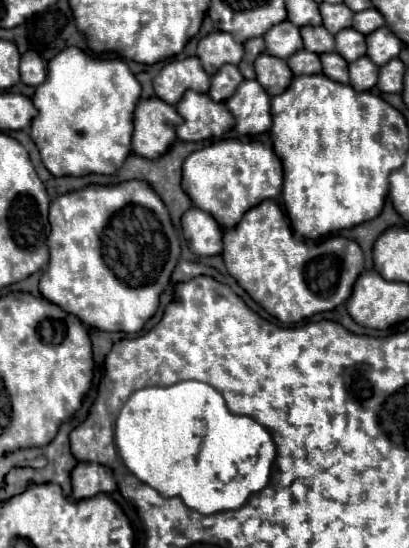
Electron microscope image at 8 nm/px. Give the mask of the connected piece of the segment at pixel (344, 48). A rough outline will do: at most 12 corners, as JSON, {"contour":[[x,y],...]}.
{"contour":[[353,28],[335,36],[337,52],[353,62],[365,56],[365,36]]}

